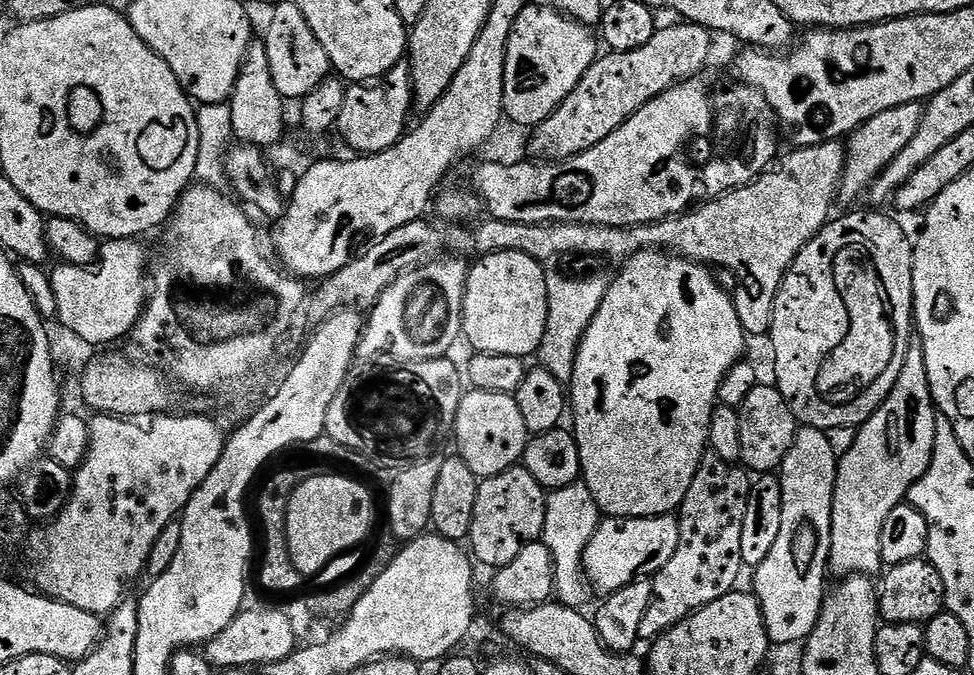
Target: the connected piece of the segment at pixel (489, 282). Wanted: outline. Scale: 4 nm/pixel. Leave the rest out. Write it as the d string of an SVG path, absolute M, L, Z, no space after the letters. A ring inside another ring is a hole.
M495 252L489 256L479 257L468 269L468 281L464 287L464 314L462 317L462 336L466 341L469 340L473 344L476 352L489 352L490 354L510 354L511 356L519 356L528 358L528 355L539 353L540 343L542 342L542 334L546 330L546 318L548 317L548 291L546 290L546 268L543 263L534 258L530 258L526 254L518 254L517 252Z

